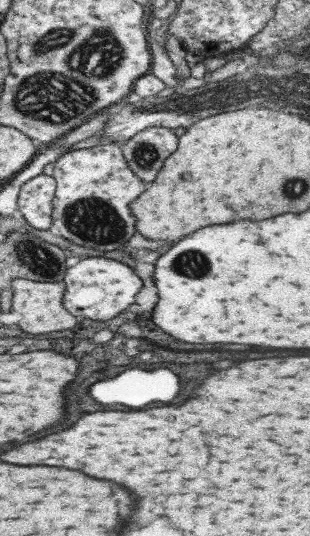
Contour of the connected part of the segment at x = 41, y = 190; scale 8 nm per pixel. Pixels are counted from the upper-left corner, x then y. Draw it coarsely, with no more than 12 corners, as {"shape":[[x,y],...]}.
{"shape":[[55,179],[21,184],[16,208],[31,228],[51,226]]}

